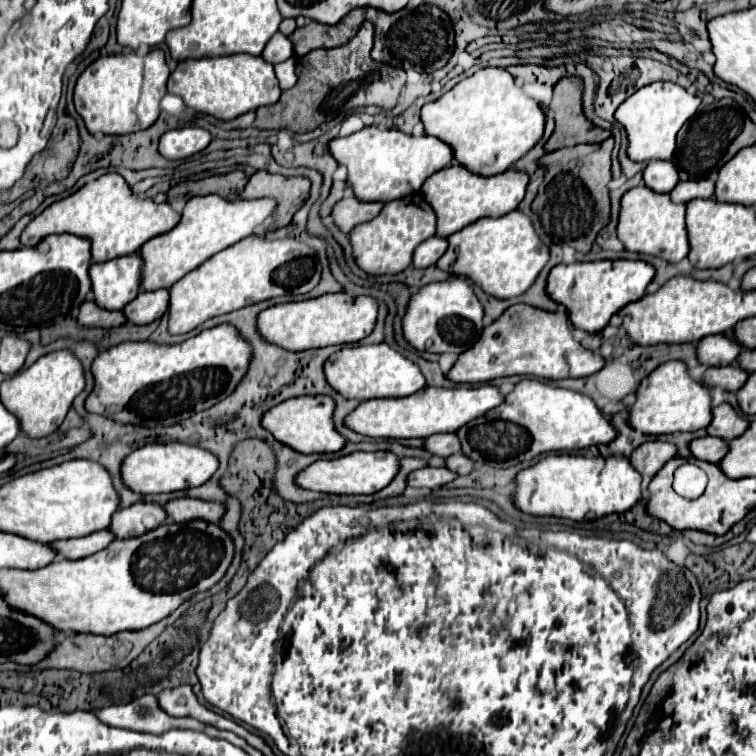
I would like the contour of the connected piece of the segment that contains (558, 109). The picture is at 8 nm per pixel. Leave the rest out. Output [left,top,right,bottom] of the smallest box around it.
[544,77,610,153]

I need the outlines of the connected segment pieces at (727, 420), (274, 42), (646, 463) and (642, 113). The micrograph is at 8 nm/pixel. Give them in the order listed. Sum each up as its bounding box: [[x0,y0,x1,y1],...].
[[706,403,748,441],[262,33,294,65],[630,441,676,479],[614,83,700,161]]

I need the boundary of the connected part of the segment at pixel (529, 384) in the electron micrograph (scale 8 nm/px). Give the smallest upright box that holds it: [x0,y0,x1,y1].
[456,379,616,467]

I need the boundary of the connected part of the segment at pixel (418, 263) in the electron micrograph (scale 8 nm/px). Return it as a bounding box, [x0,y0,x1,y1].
[412,237,448,269]

